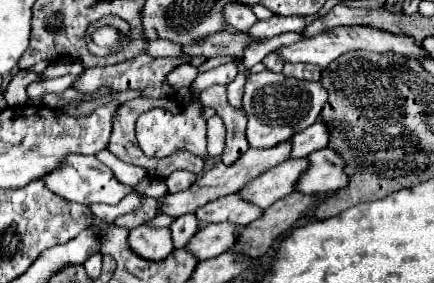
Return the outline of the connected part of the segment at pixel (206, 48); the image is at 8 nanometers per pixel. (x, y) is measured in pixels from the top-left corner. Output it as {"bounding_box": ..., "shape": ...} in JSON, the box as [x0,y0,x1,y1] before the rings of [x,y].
{"bounding_box":[182,31,254,57],"shape":[[[220,31],[214,35],[208,35],[200,41],[194,41],[190,45],[184,45],[182,51],[186,55],[202,55],[202,57],[218,57],[218,55],[234,55],[242,57],[246,45],[250,45],[254,39],[246,33],[230,35],[228,31]]]}

